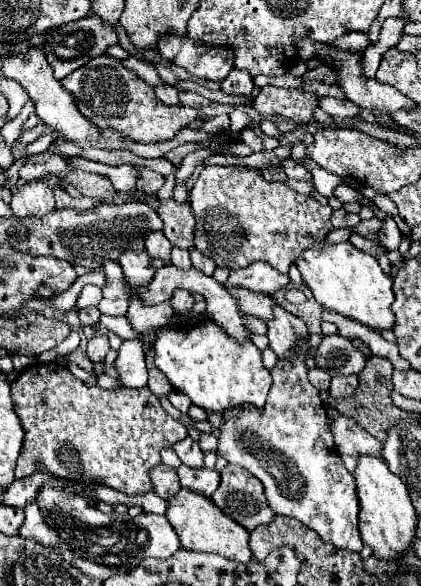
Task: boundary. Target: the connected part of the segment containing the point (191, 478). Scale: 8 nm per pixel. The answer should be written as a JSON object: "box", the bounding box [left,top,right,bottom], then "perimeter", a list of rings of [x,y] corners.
{"box":[176,465,220,497],"perimeter":[[[180,465],[176,469],[178,473],[178,479],[180,479],[180,487],[186,487],[194,493],[200,493],[200,495],[206,495],[210,497],[214,487],[218,487],[218,479],[220,475],[214,471],[214,469],[190,469],[190,467],[184,467]]]}

